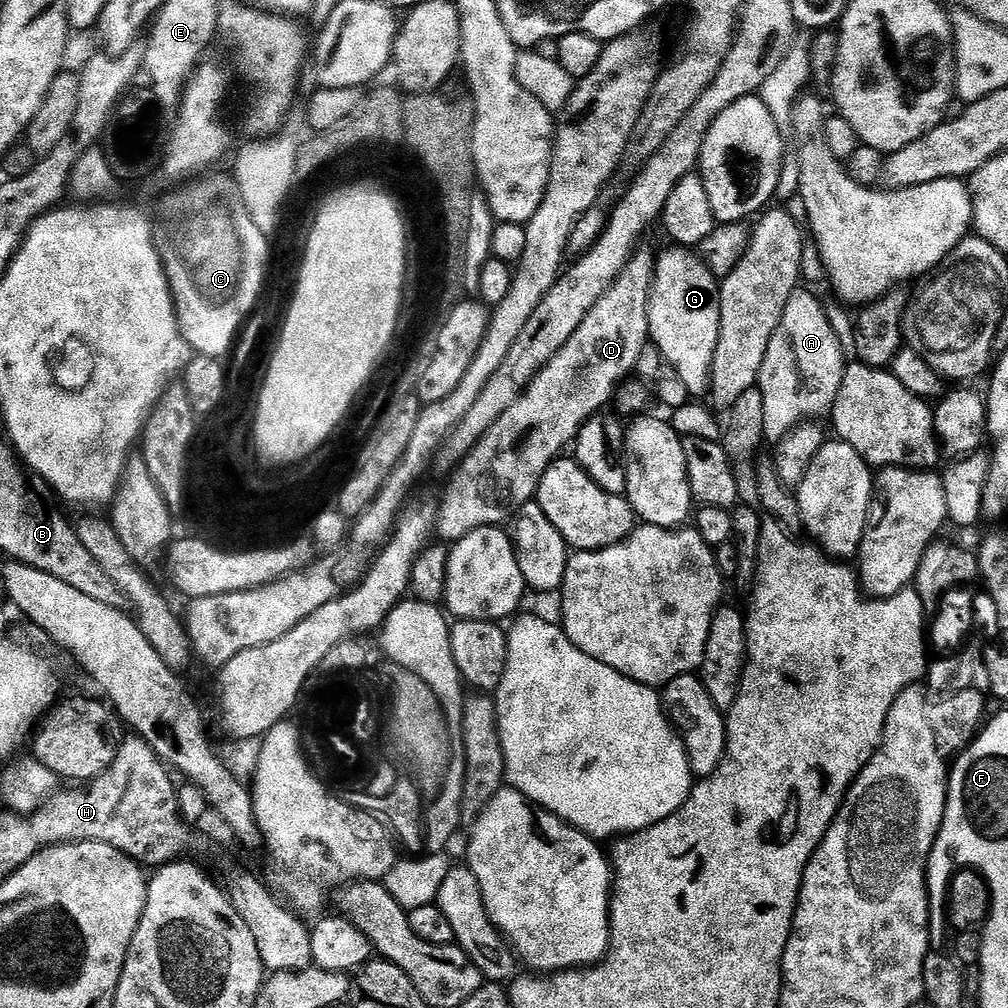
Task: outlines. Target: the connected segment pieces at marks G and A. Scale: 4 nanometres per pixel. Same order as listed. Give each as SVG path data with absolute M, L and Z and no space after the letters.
M672 246L656 260L656 278L648 300L648 335L666 362L674 366L692 398L707 397L712 386L712 363L720 333L720 285L699 255L687 247Z
M798 290L786 302L786 314L782 314L782 322L778 322L774 338L770 338L758 381L765 414L765 441L775 442L802 423L827 417L838 398L846 363L825 305L814 293Z

